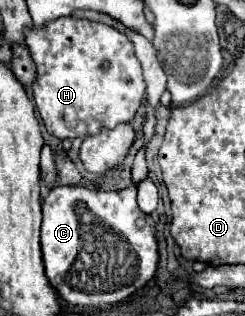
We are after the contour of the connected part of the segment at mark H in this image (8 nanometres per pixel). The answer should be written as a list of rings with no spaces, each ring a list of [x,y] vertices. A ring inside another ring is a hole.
[[[61,17],[43,28],[24,29],[37,78],[31,86],[47,132],[59,140],[85,138],[101,128],[129,122],[145,98],[141,64],[125,34],[101,22]]]

